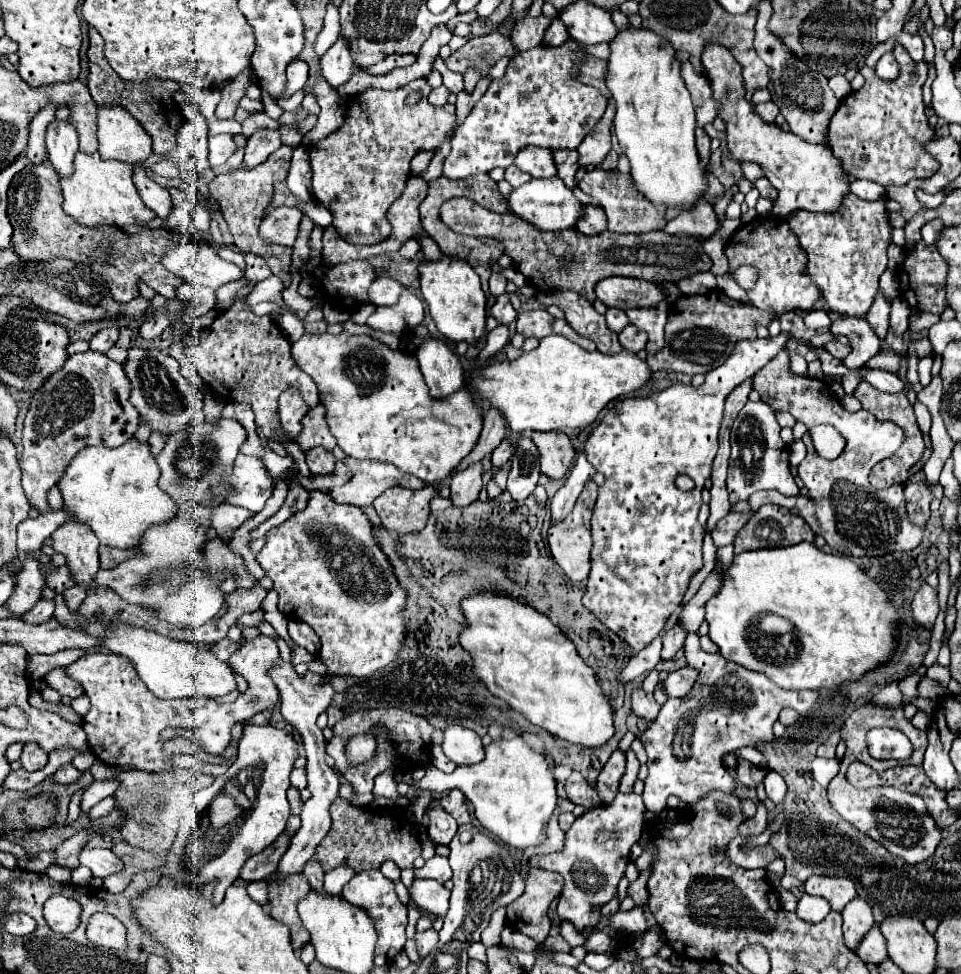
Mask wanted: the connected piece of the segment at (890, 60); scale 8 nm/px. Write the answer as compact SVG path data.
M892 52L884 54L884 56L878 60L878 64L876 64L876 74L882 76L884 80L894 80L894 78L898 76L898 64L896 64Z

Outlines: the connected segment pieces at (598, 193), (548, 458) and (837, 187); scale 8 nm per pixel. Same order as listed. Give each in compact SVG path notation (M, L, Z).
M596 168L592 172L586 172L584 178L580 180L580 190L584 190L588 196L596 198L606 216L608 216L608 230L612 232L632 232L632 234L646 234L652 230L660 230L666 226L664 220L664 212L666 206L654 206L652 202L648 202L634 186L628 174L622 174L618 170L602 170Z
M560 430L532 432L530 438L534 440L540 452L542 474L546 474L552 480L564 478L570 472L572 460L576 456L576 448L572 446L570 438Z
M710 44L702 52L702 64L706 68L706 76L710 78L710 86L714 92L714 100L722 104L720 118L726 122L726 138L728 150L738 162L758 162L764 170L764 176L778 190L778 200L774 202L772 216L782 218L794 210L810 210L810 212L836 212L842 206L842 200L850 194L850 176L844 172L842 162L832 156L832 150L818 144L808 144L800 136L792 132L782 132L776 124L766 124L754 112L754 106L744 98L744 80L742 68L734 62L734 56L726 52L720 44Z

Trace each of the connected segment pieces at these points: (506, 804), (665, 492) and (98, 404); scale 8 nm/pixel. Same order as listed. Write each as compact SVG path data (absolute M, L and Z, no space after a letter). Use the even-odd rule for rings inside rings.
M494 740L486 746L486 758L480 764L456 768L452 774L440 772L436 766L426 766L426 776L414 783L412 771L396 772L396 782L414 785L420 790L432 790L432 794L442 794L444 786L460 788L464 796L474 804L476 818L484 828L502 838L506 844L524 850L528 846L542 844L546 840L546 824L556 808L556 778L546 760L544 752L534 752L526 742L516 740Z
M782 332L780 336L776 338L756 338L753 340L740 340L734 348L734 352L730 354L730 358L714 368L712 372L706 374L706 382L698 388L694 386L684 386L684 384L676 384L676 386L670 386L662 392L656 392L652 396L646 396L646 398L624 398L620 402L614 404L612 410L606 412L606 416L600 420L600 424L592 430L592 434L588 436L586 440L586 456L588 456L588 462L600 472L604 474L604 484L598 488L598 498L596 498L596 504L594 504L594 514L592 514L592 538L594 538L594 548L592 548L592 570L590 570L590 576L588 576L588 592L584 594L582 598L582 604L606 626L610 628L612 632L616 632L630 648L634 654L638 654L640 650L644 650L664 628L666 628L666 622L668 618L672 616L672 612L680 606L682 602L682 596L686 594L686 588L690 584L690 578L702 568L702 540L704 540L704 526L700 526L698 522L698 510L702 506L702 488L704 488L704 482L710 478L710 470L712 470L712 460L716 456L716 450L718 450L718 430L720 430L720 422L722 422L722 410L724 410L724 400L726 396L732 392L732 388L736 388L738 384L742 384L746 378L754 376L762 366L766 366L770 362L770 358L774 358L780 350L784 350L788 342L788 334ZM680 474L686 474L690 476L694 482L696 482L696 488L690 490L690 492L682 492L676 488L674 480L676 476Z
M88 350L83 353L75 353L66 360L64 368L56 374L52 374L34 394L32 404L26 412L24 430L22 430L22 488L30 500L32 506L36 506L40 512L48 512L50 506L46 504L48 490L60 480L64 474L64 468L68 466L70 458L76 456L78 450L86 446L108 446L114 448L118 444L124 444L130 440L138 428L138 410L130 404L130 380L124 372L124 364L118 364L110 360L106 354Z

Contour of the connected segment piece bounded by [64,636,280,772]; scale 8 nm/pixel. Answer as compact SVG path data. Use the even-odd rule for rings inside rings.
M268 636L246 640L244 646L230 656L230 668L248 682L248 690L232 704L220 704L202 696L188 700L162 700L148 692L130 660L110 652L86 654L64 670L90 698L90 710L82 718L82 728L90 740L90 752L110 766L132 764L142 772L162 772L168 764L168 758L162 754L164 742L160 742L160 732L164 728L188 728L204 742L206 754L218 754L226 750L230 730L236 722L242 724L256 712L274 708L278 702L278 688L274 688L274 682L266 676L266 668L270 668L274 660L280 660L280 652L278 644Z

